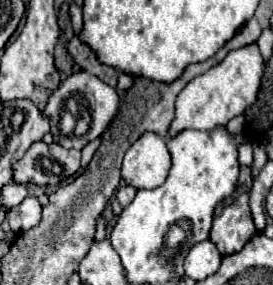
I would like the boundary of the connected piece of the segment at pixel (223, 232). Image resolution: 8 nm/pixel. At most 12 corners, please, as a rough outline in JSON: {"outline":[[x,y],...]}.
{"outline":[[240,194],[214,218],[210,240],[240,252],[256,228]]}

